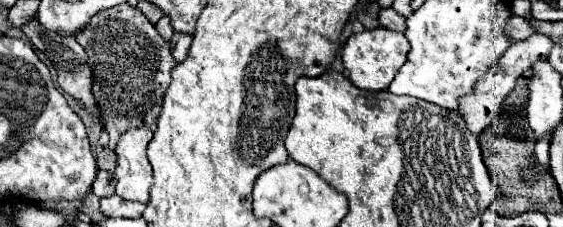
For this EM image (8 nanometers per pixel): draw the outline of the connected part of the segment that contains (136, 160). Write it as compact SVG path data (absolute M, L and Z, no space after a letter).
M147 127L131 129L119 141L117 153L117 195L127 201L147 203L151 189L151 163L147 159L147 143L153 133Z

